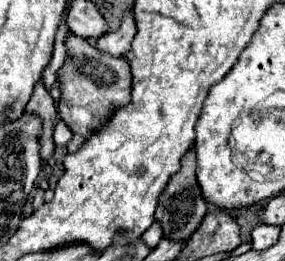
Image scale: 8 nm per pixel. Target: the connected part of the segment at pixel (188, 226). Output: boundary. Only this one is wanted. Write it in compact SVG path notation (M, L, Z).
M189 149L183 159L181 159L181 169L169 179L165 191L159 197L159 205L155 211L155 219L161 221L163 225L163 235L171 239L189 239L193 231L199 227L203 215L207 213L209 205L205 197L201 197L201 189L197 185L197 159L195 159L195 149Z

